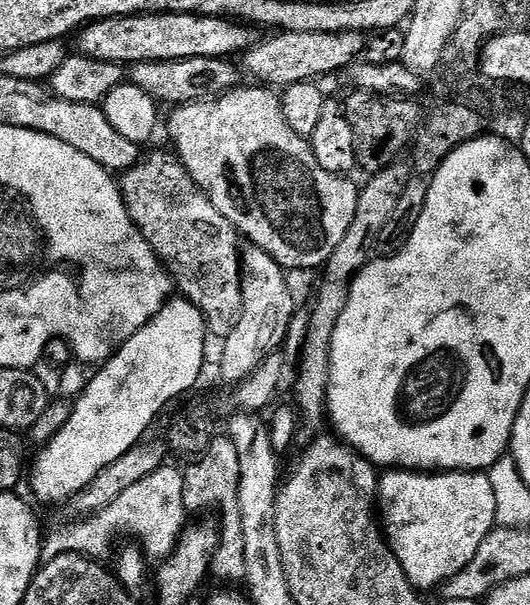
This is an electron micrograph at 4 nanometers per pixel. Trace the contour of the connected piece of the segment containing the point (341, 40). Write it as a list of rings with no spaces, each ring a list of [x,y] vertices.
[[[282,32],[272,33],[267,39],[256,41],[242,55],[241,70],[256,83],[267,88],[282,88],[298,82],[319,80],[322,74],[346,71],[362,55],[367,47],[367,38],[357,32]]]

